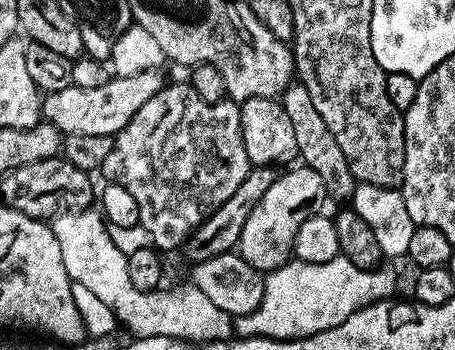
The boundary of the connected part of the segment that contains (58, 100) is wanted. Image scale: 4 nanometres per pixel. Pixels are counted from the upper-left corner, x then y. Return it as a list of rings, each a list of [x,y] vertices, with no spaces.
[[[159,69],[144,70],[144,74],[131,76],[114,76],[104,86],[95,86],[93,90],[84,90],[75,84],[69,84],[64,90],[48,92],[42,98],[42,120],[56,126],[58,131],[71,136],[72,134],[104,134],[117,136],[118,131],[128,126],[130,119],[164,87],[163,73]]]

